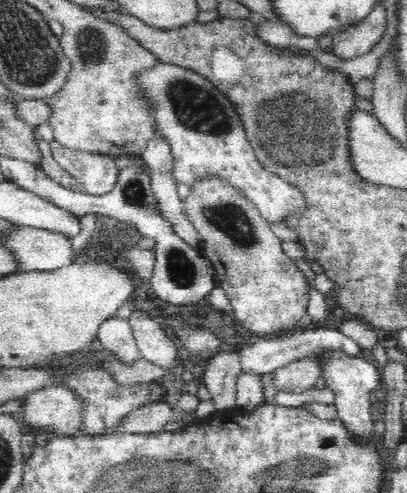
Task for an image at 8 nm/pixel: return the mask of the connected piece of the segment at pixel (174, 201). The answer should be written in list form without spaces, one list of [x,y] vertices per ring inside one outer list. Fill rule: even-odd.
[[[162,137],[152,138],[142,151],[142,160],[150,172],[150,186],[155,210],[186,244],[199,246],[199,236],[182,214],[182,200],[174,180],[174,161],[168,143]]]

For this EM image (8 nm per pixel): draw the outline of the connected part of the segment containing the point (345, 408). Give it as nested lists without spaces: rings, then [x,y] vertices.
[[[320,349],[316,354],[309,355],[313,358],[321,372],[321,377],[326,382],[326,387],[335,392],[335,406],[338,418],[356,434],[356,438],[371,438],[374,433],[375,421],[371,416],[370,392],[378,388],[383,382],[379,367],[372,365],[362,356],[353,357],[340,349]]]

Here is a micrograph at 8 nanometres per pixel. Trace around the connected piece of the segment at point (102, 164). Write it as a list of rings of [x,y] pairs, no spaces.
[[[56,139],[48,142],[54,160],[66,172],[72,174],[76,182],[84,186],[88,194],[102,196],[110,192],[116,184],[118,169],[106,154],[75,151],[62,146]]]

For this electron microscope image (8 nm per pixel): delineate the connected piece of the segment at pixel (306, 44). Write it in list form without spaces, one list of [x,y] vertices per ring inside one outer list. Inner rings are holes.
[[[252,14],[249,19],[260,21],[260,38],[268,42],[272,47],[298,47],[303,49],[315,49],[317,38],[312,36],[298,36],[288,24],[283,22],[270,22],[257,14]]]

